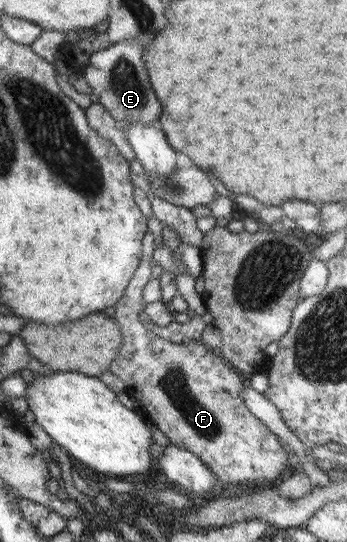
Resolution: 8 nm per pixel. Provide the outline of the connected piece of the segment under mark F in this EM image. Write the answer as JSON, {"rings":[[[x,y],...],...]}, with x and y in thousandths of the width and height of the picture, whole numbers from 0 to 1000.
{"rings":[[[429,426],[409,441],[409,482],[392,496],[357,546],[326,565],[331,570],[331,592],[343,598],[354,633],[349,648],[314,675],[314,685],[331,690],[360,708],[360,721],[378,732],[389,732],[395,755],[452,792],[461,792],[490,817],[519,828],[533,828],[568,839],[591,851],[602,871],[625,878],[631,891],[697,893],[712,887],[775,887],[795,891],[810,884],[810,873],[836,862],[816,823],[781,793],[732,764],[723,764],[700,744],[692,721],[718,712],[715,697],[654,672],[625,648],[602,646],[602,638],[585,629],[542,629],[533,635],[493,631],[484,624],[447,618],[398,587],[424,563],[409,554],[406,541],[435,507],[429,476],[444,461],[444,441]]]}

